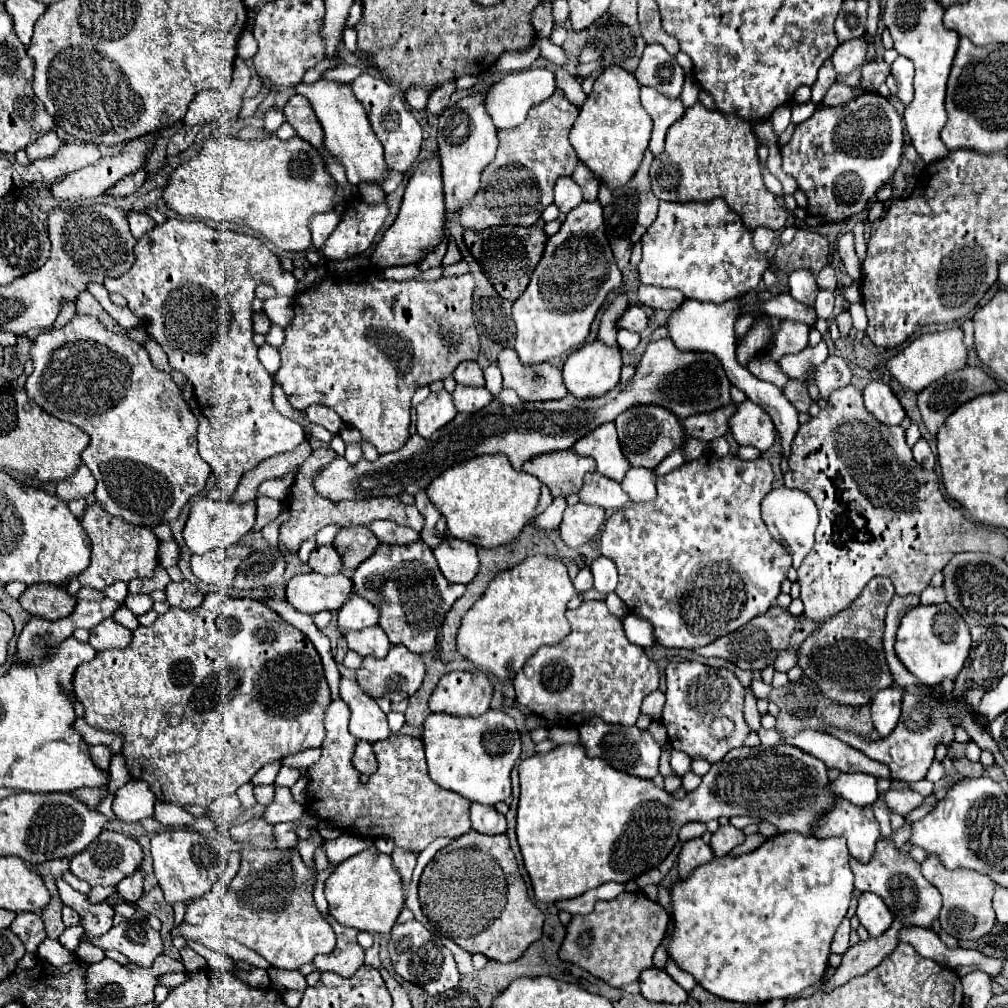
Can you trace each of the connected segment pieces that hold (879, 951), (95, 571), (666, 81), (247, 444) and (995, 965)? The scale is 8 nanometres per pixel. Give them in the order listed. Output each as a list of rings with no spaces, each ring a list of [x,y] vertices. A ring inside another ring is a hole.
[[[895,920],[891,924],[891,928],[887,928],[887,932],[883,932],[883,936],[879,938],[869,938],[867,942],[859,942],[855,946],[851,946],[845,954],[843,954],[843,962],[837,968],[837,972],[833,974],[833,978],[825,984],[825,990],[833,990],[841,984],[845,984],[847,980],[865,974],[869,968],[875,968],[883,956],[887,956],[895,946],[897,946],[897,932],[901,930],[901,922]]]
[[[99,504],[87,506],[83,516],[83,528],[87,530],[91,538],[91,564],[79,574],[81,586],[103,590],[107,584],[113,584],[115,580],[131,582],[133,578],[149,578],[157,566],[157,548],[159,540],[157,536],[143,526],[127,524],[111,514],[107,514]]]
[[[649,44],[635,70],[635,78],[643,86],[655,88],[667,98],[679,98],[683,90],[683,70],[661,44]]]
[[[167,220],[153,230],[145,232],[135,244],[135,264],[119,278],[107,278],[105,288],[121,294],[129,310],[141,320],[141,328],[163,348],[169,364],[183,372],[195,388],[201,414],[211,422],[211,432],[199,432],[199,454],[219,474],[219,488],[233,498],[243,472],[255,468],[261,460],[275,454],[295,450],[303,440],[303,428],[281,416],[271,402],[273,378],[257,358],[253,344],[253,308],[255,288],[259,284],[273,286],[279,296],[293,298],[297,280],[285,272],[279,258],[259,240],[231,230],[213,230],[197,220]]]
[[[905,928],[903,932],[899,932],[899,940],[909,942],[921,956],[935,960],[937,964],[945,966],[945,968],[957,968],[957,966],[977,966],[979,970],[983,970],[989,976],[997,976],[1003,962],[995,960],[995,958],[987,958],[983,954],[979,954],[977,950],[951,950],[947,948],[939,936],[933,930],[925,930],[925,928]]]

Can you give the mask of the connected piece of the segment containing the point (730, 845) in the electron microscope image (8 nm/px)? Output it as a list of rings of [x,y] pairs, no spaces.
[[[731,824],[719,826],[719,830],[711,838],[711,850],[715,856],[727,856],[735,846],[745,842],[745,834]]]

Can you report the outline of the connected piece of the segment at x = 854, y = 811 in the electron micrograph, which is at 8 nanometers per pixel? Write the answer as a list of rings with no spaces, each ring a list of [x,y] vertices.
[[[839,800],[825,816],[821,816],[817,838],[843,836],[847,840],[849,852],[855,860],[867,862],[875,852],[875,842],[879,838],[879,824],[873,818],[871,806],[855,806],[847,800]]]

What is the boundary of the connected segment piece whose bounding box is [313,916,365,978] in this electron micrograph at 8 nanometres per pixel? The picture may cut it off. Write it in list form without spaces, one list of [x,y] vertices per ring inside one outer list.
[[[327,918],[327,922],[333,926],[337,934],[337,946],[327,956],[315,956],[313,966],[319,972],[335,972],[343,978],[349,978],[359,966],[363,966],[363,948],[357,942],[357,930],[339,924],[335,918]]]

